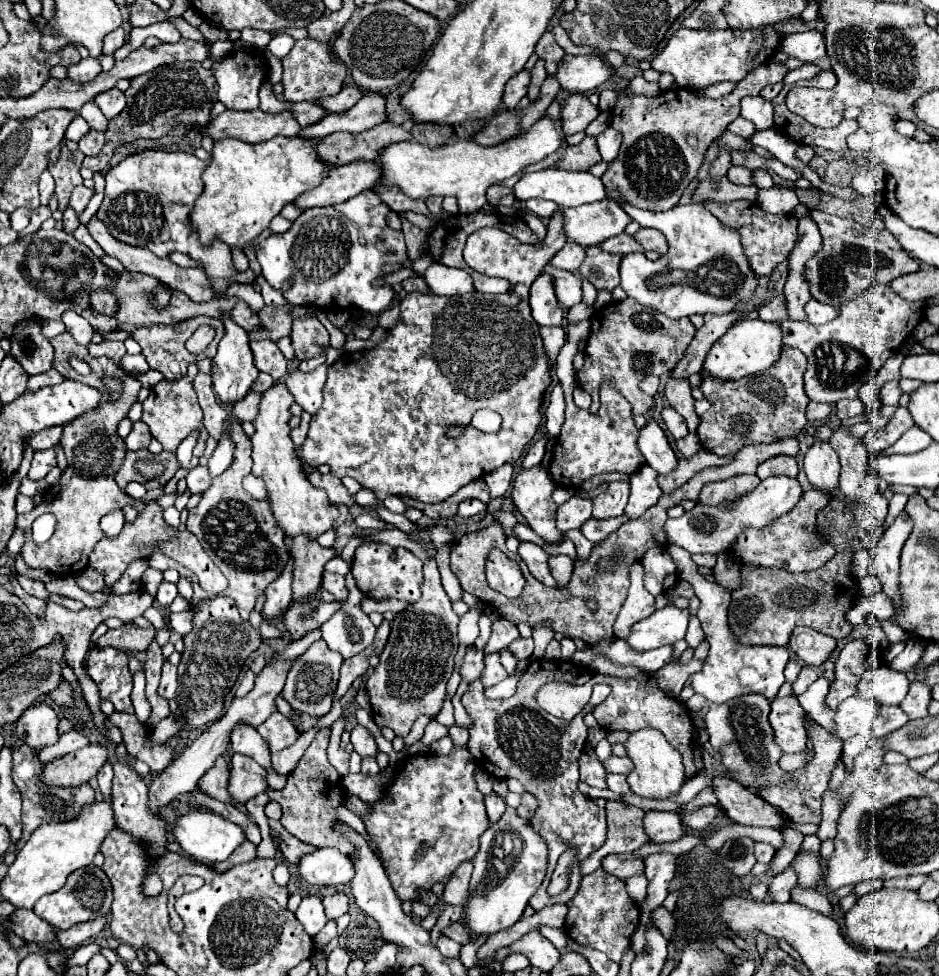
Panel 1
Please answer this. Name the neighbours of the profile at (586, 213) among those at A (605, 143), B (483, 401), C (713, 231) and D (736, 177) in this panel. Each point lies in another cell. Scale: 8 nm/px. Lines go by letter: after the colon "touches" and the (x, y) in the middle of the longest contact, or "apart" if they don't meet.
A: apart
B: touches (562, 225)
C: touches (623, 209)
D: apart

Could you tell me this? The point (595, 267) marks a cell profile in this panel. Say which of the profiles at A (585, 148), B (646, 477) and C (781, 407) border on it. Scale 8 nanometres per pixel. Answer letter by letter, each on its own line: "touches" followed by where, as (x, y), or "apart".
A: apart
B: apart
C: apart

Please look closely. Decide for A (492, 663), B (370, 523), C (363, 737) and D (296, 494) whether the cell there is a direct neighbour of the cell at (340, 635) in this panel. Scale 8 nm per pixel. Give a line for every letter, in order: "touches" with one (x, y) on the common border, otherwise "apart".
A: apart
B: apart
C: apart
D: apart

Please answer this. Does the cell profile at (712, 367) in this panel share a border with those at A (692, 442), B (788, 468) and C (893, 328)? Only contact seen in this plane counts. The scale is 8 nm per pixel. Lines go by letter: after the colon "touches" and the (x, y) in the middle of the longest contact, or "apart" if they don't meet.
A: apart
B: apart
C: touches (781, 334)

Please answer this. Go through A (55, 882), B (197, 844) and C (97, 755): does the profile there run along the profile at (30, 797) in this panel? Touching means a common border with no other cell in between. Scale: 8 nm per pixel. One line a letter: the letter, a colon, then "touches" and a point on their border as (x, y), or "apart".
A: touches (54, 820)
B: apart
C: touches (57, 785)

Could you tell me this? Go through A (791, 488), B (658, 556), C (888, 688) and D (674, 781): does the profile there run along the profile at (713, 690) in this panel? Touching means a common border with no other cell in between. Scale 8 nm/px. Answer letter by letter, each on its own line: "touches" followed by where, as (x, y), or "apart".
A: touches (680, 547)
B: touches (673, 560)
C: apart
D: apart

